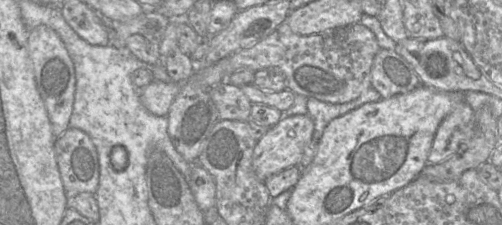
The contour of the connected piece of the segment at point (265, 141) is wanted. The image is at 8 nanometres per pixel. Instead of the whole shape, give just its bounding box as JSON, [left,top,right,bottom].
[253,114,314,182]

